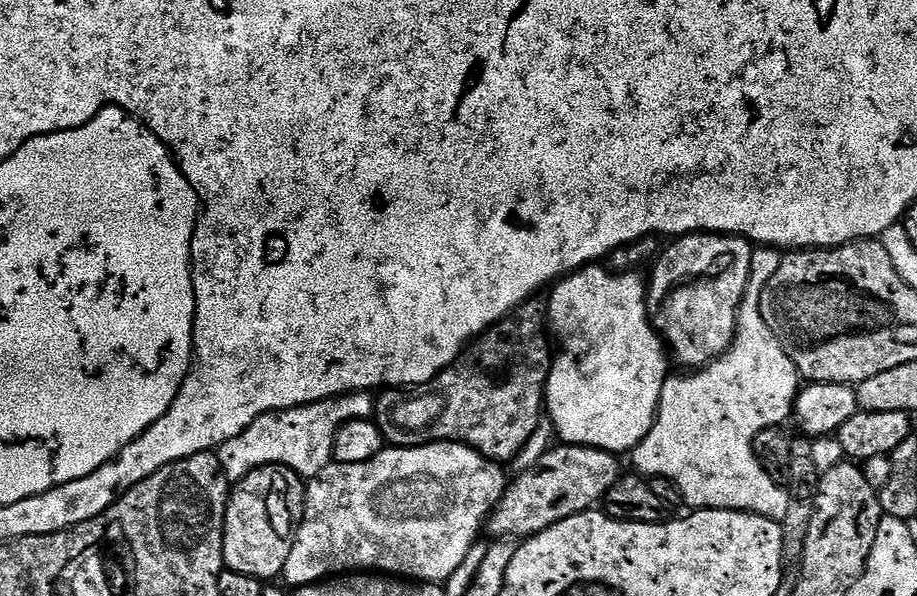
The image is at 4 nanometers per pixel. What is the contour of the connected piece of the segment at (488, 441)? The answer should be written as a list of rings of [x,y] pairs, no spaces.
[[[504,326],[493,327],[490,334],[498,340],[479,339],[474,344],[476,356],[465,351],[459,363],[444,372],[444,380],[448,380],[448,408],[440,416],[431,417],[418,436],[424,442],[466,441],[477,452],[505,462],[518,455],[540,428],[540,415],[543,417],[546,412],[548,371],[554,352],[548,349],[544,336],[508,339]]]

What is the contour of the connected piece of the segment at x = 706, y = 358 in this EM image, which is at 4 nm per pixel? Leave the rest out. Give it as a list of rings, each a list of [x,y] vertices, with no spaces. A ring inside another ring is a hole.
[[[752,246],[748,256],[736,256],[736,252],[721,253],[723,259],[719,259],[718,266],[705,269],[701,273],[703,277],[681,285],[682,288],[665,304],[662,318],[655,319],[657,331],[668,341],[671,353],[674,352],[673,359],[686,366],[685,369],[704,367],[731,348],[754,251]]]

